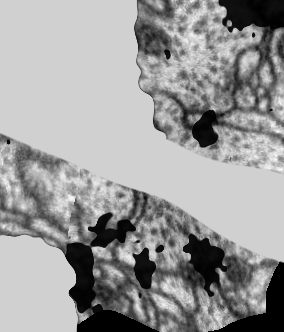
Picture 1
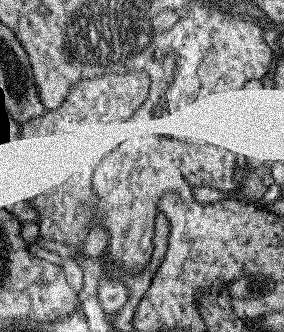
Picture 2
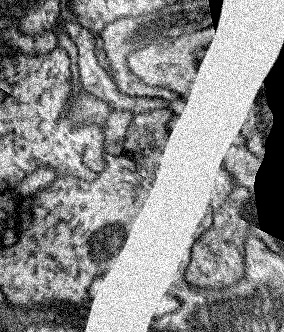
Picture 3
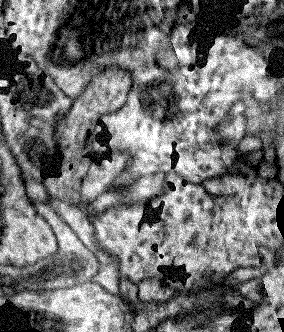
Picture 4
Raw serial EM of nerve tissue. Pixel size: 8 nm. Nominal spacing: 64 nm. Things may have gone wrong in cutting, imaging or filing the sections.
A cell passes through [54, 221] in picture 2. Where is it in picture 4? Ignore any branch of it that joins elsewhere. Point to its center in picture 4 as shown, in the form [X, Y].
[109, 90]

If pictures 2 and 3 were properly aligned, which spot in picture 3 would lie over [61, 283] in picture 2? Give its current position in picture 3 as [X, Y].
[144, 75]

